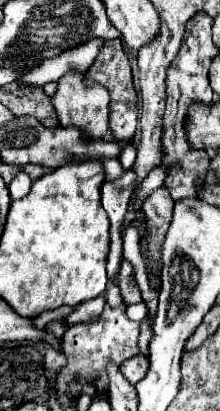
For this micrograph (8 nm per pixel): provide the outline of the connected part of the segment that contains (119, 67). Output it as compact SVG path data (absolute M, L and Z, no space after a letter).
M106 40L104 46L100 48L94 64L86 72L86 86L102 84L110 92L110 132L116 142L130 140L136 132L138 126L138 106L136 106L136 90L132 86L132 74L130 74L130 64L128 58L122 50L122 42L116 40Z

